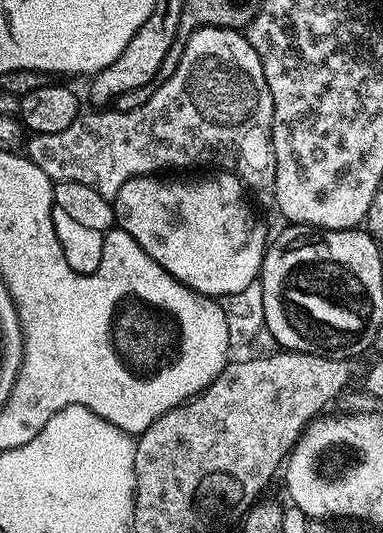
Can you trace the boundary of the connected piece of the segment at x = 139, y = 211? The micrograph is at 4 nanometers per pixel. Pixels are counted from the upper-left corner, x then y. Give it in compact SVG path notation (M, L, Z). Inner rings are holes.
M215 173L219 175L207 175L204 179L175 179L170 183L169 180L163 179L167 177L156 177L155 175L142 175L141 177L133 177L129 181L125 181L125 185L121 185L121 189L115 194L113 206L115 209L115 221L118 230L124 231L133 237L133 241L137 243L149 255L153 257L153 261L157 261L157 265L161 265L163 271L171 274L172 278L184 286L196 291L198 295L208 297L226 297L233 293L241 293L241 289L245 289L245 285L256 282L260 278L263 270L263 252L266 251L269 242L269 235L263 232L261 224L255 220L255 215L251 212L251 207L247 204L245 188L243 182L237 178L234 173Z

